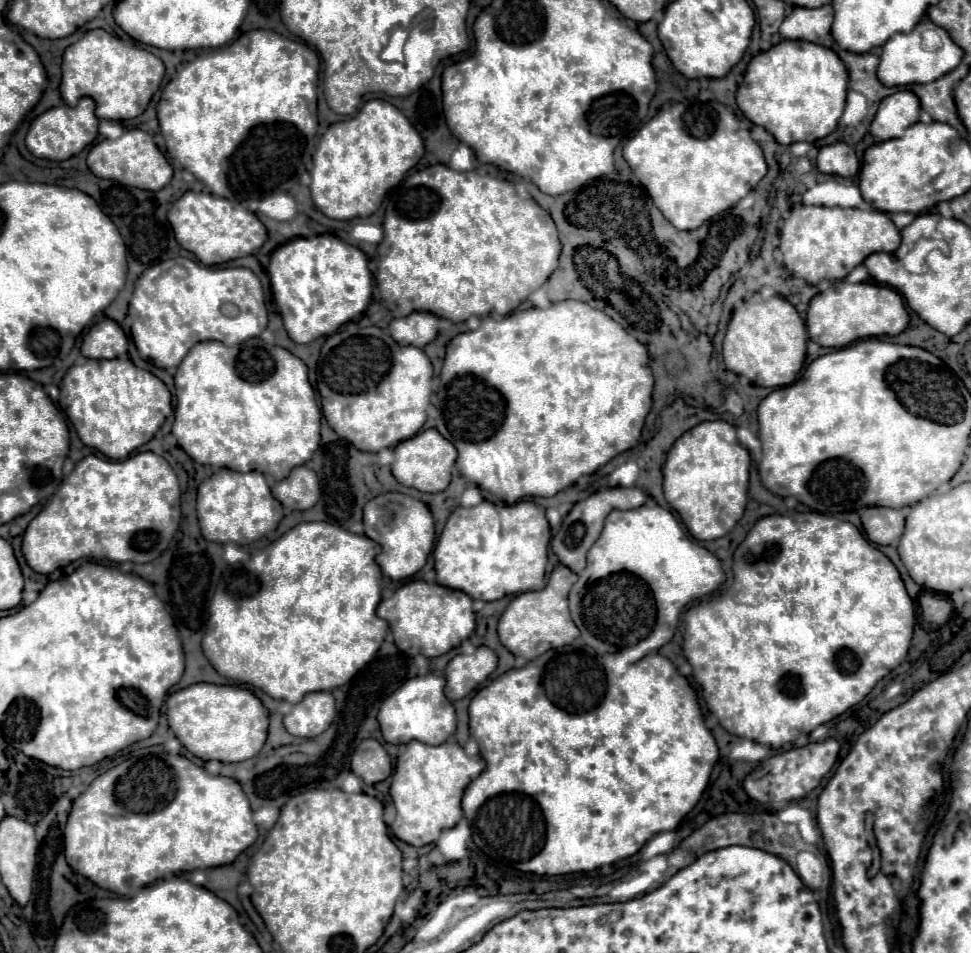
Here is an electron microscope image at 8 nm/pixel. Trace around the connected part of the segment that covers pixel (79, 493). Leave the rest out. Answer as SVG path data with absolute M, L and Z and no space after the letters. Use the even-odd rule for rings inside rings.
M138 452L126 460L112 462L86 456L72 474L62 480L50 504L28 524L22 538L22 552L34 572L50 574L54 568L80 558L108 558L112 562L152 562L170 544L180 524L180 486L170 464L154 452Z

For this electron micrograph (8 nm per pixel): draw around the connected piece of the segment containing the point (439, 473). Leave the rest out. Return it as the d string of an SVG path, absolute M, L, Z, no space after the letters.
M424 430L424 432L418 432L416 436L412 436L410 440L400 442L394 448L396 460L392 464L392 474L404 486L416 488L420 492L436 494L436 492L446 490L446 486L450 484L456 454L458 454L456 448L444 436L440 436L438 430Z

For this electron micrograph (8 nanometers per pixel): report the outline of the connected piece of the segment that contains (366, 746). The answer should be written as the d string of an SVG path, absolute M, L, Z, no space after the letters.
M374 738L362 740L352 754L352 772L366 784L376 784L392 774L392 760Z

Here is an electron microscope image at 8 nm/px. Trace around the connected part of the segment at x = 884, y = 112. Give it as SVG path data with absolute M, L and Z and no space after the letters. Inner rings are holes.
M900 90L892 96L886 96L880 102L870 132L880 140L898 138L910 124L918 122L918 114L920 114L918 96L912 90Z

